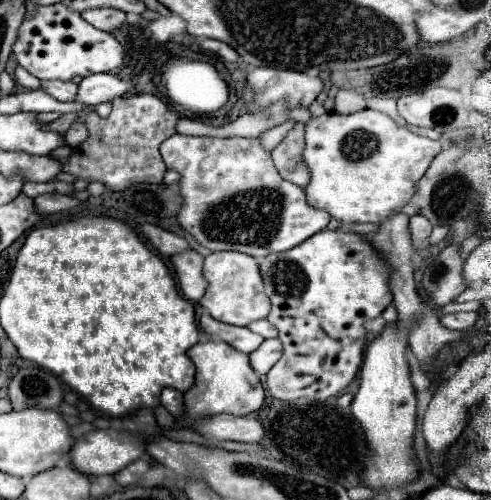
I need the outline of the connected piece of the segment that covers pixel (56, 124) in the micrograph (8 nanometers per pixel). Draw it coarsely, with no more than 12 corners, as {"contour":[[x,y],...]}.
{"contour":[[152,94],[120,96],[108,118],[62,114],[62,138],[88,138],[60,160],[78,180],[108,190],[160,184],[160,144],[178,114]]}

